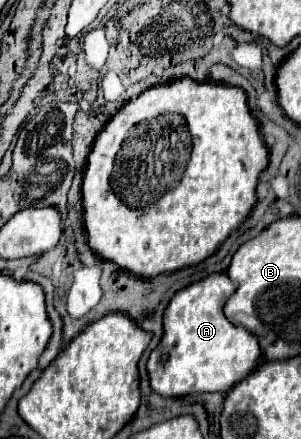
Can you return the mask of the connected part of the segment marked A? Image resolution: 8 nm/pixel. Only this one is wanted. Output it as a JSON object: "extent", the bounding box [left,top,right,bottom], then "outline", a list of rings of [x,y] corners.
{"extent":[146,273,262,397],"outline":[[[226,273],[208,275],[180,289],[164,309],[164,335],[146,361],[150,387],[162,397],[184,397],[190,393],[226,393],[258,365],[262,351],[258,339],[244,327],[232,325],[222,309],[234,293]]]}

